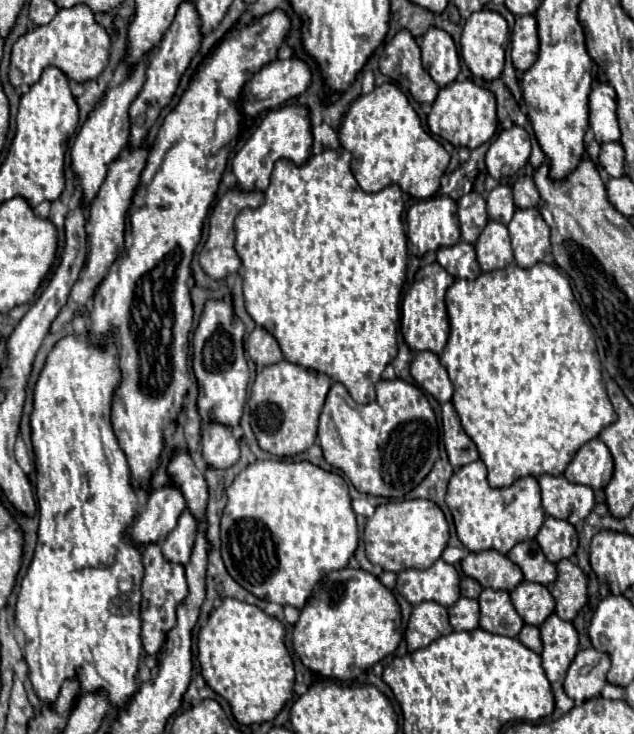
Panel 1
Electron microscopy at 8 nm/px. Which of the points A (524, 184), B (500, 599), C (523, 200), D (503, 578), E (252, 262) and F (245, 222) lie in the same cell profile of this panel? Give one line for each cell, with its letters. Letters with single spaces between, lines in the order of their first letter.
A C
B
D
E F

